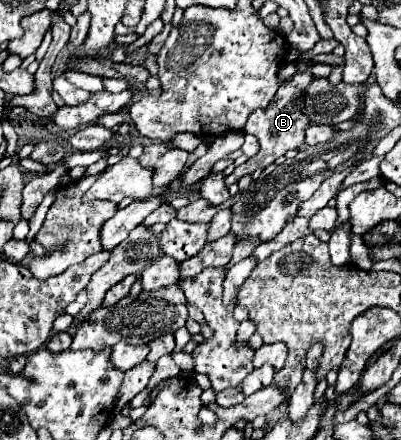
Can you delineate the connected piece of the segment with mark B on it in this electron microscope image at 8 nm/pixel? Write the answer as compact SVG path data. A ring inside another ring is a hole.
M309 62L309 66L307 66L307 70L305 72L295 72L293 74L293 78L291 80L285 80L281 86L279 86L279 90L277 90L277 94L275 94L275 98L271 100L271 104L263 110L263 114L259 114L259 118L249 118L247 120L247 124L245 124L245 132L249 132L249 134L255 134L257 136L257 140L259 140L259 144L261 144L261 148L259 148L259 152L253 156L253 158L249 158L245 164L241 164L241 166L237 166L235 170L233 170L233 174L229 174L227 178L225 178L225 184L227 186L231 186L231 184L235 184L241 176L245 176L245 174L253 174L257 168L267 168L269 164L273 164L279 156L283 156L287 150L293 150L293 148L299 148L303 142L305 142L305 128L311 124L309 120L307 120L307 114L303 112L303 90L307 88L307 84L311 84L311 80L315 78L313 76L313 66L315 66L317 62Z

